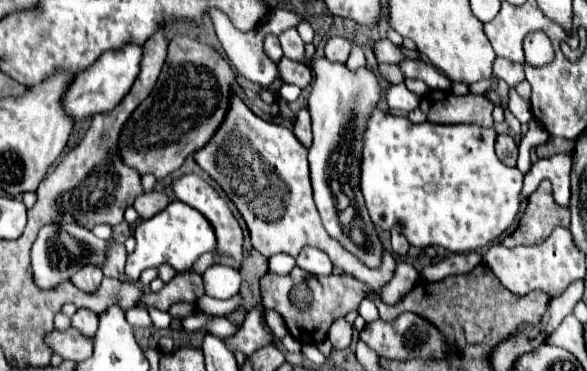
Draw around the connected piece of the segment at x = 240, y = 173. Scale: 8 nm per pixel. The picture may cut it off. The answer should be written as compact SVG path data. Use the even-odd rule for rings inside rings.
M232 95L232 109L228 109L220 131L216 131L212 141L196 151L194 157L196 163L224 189L224 193L238 207L250 229L254 249L264 257L272 257L276 253L288 253L296 257L306 245L320 247L324 253L328 253L334 267L378 291L384 283L388 283L388 279L392 279L396 259L390 255L390 251L384 249L380 267L370 269L326 233L312 199L306 153L306 147L290 129L256 117L240 101L240 97Z

